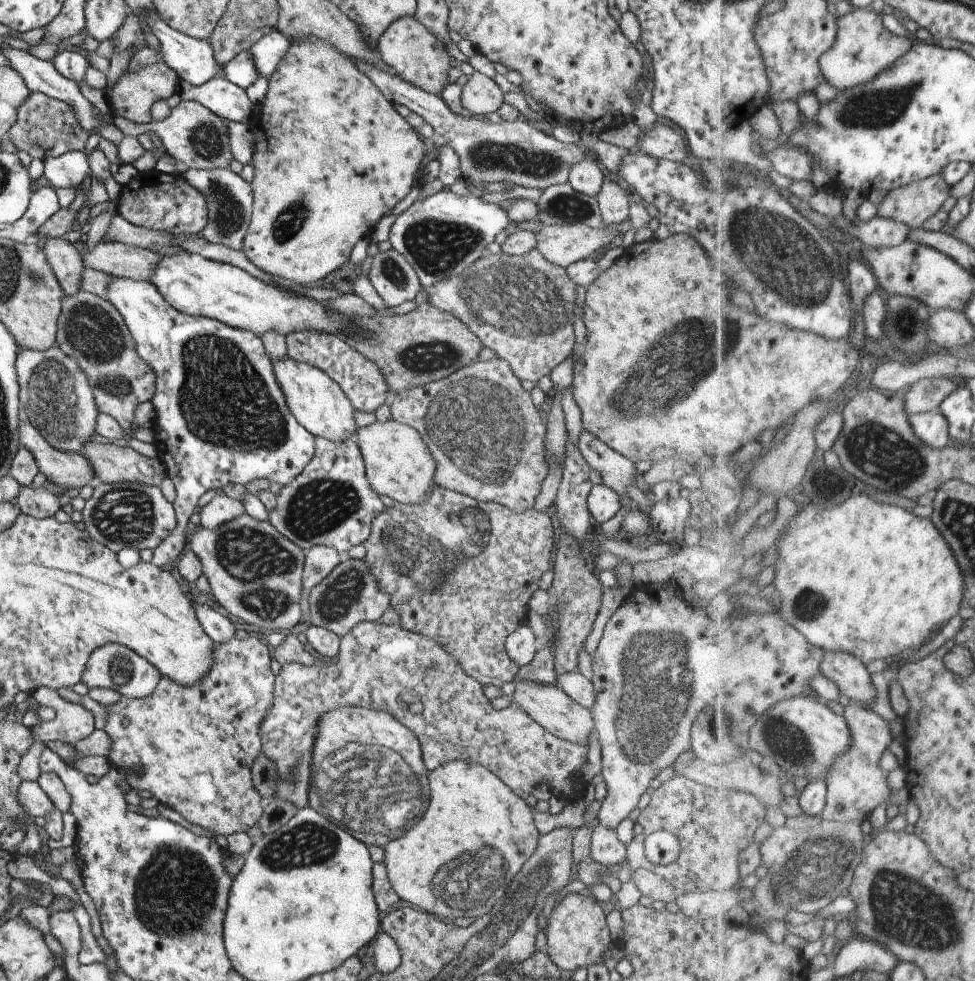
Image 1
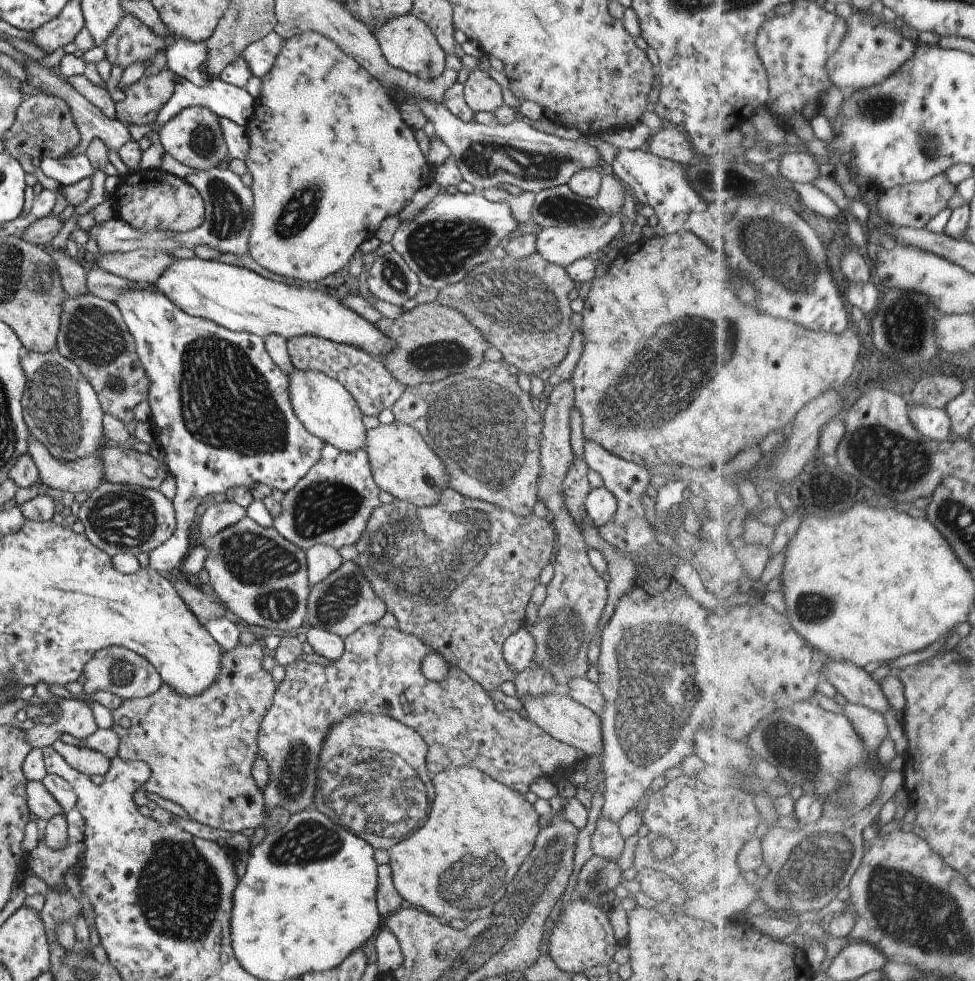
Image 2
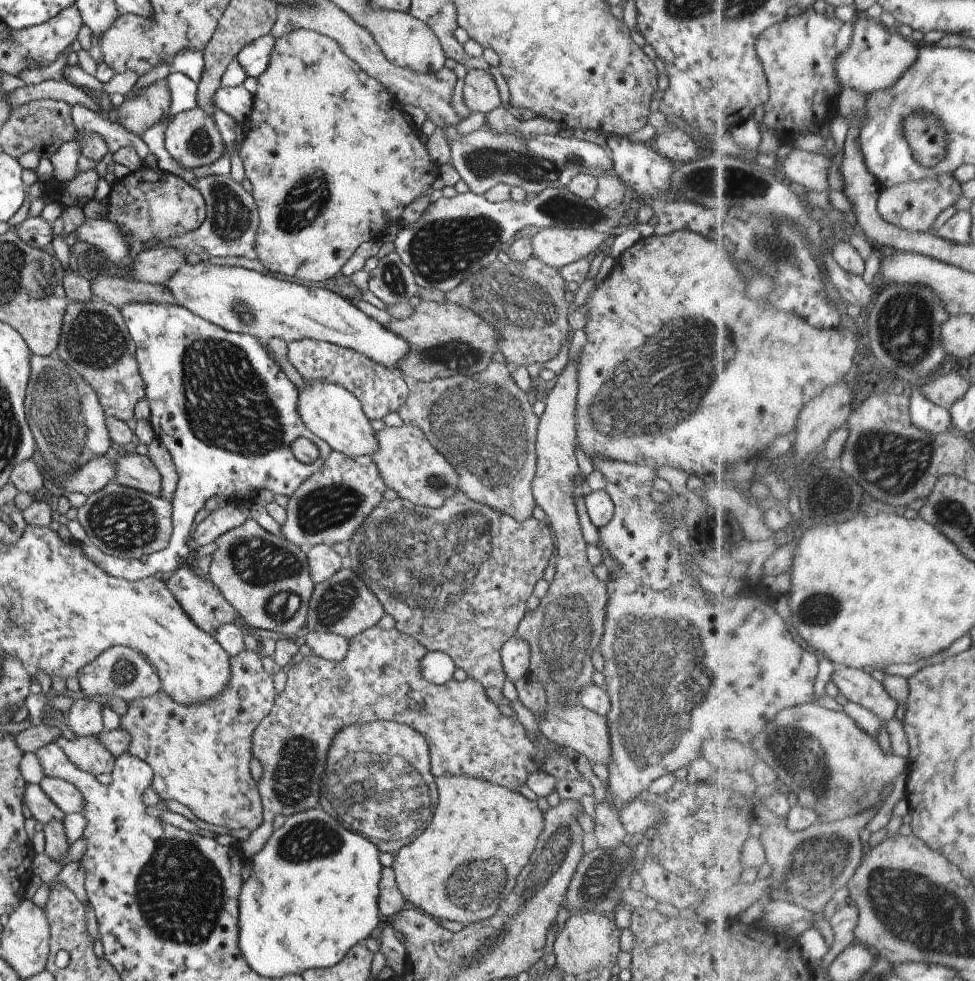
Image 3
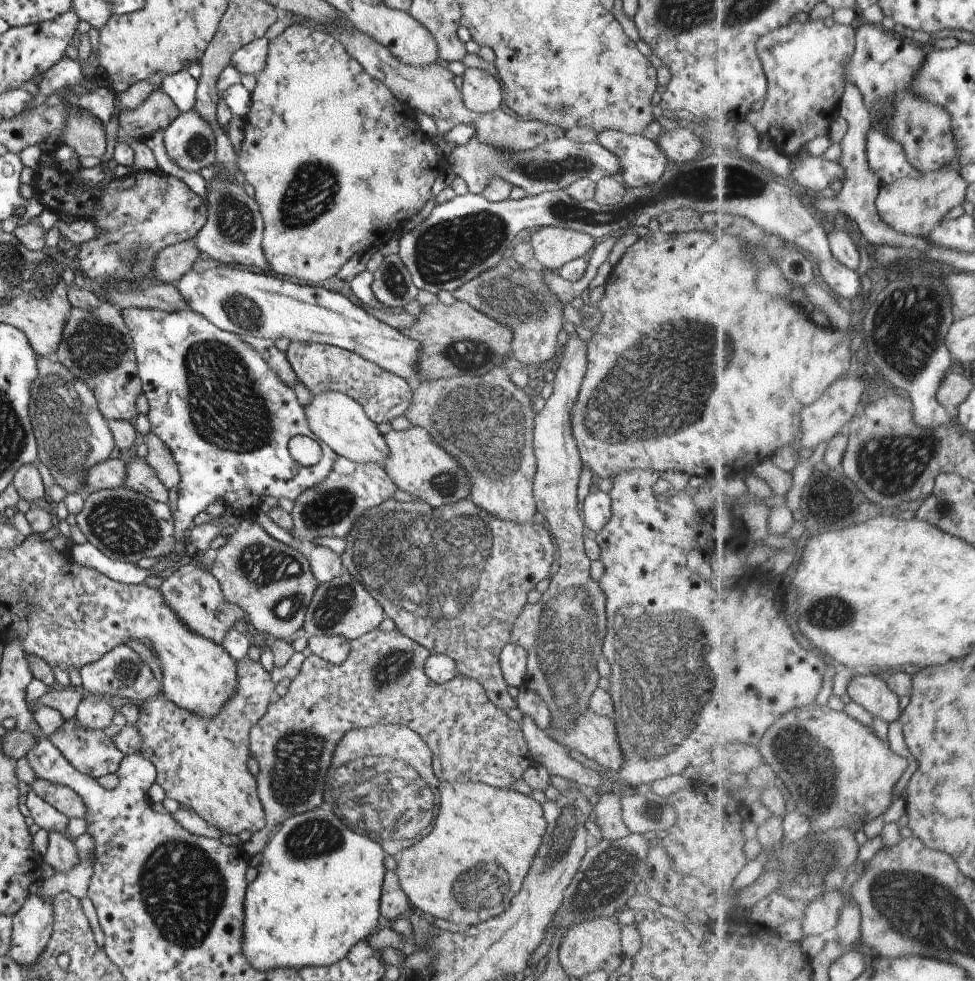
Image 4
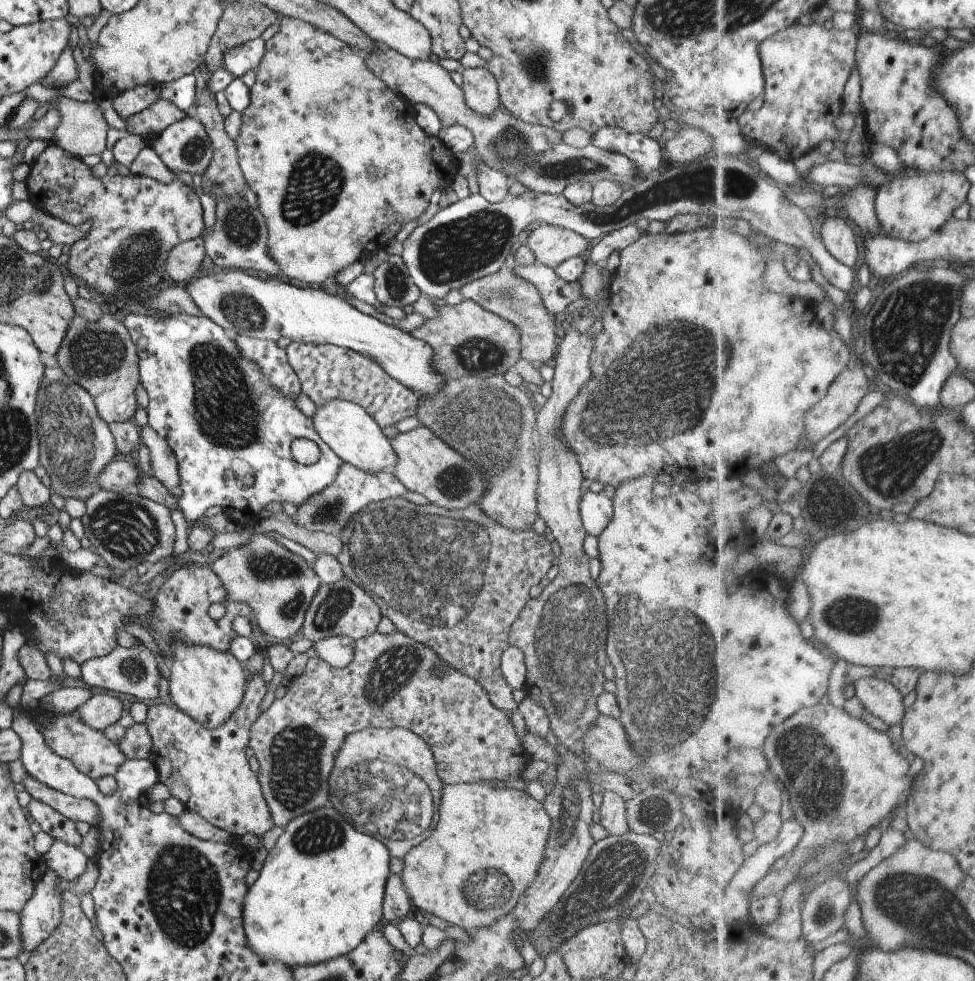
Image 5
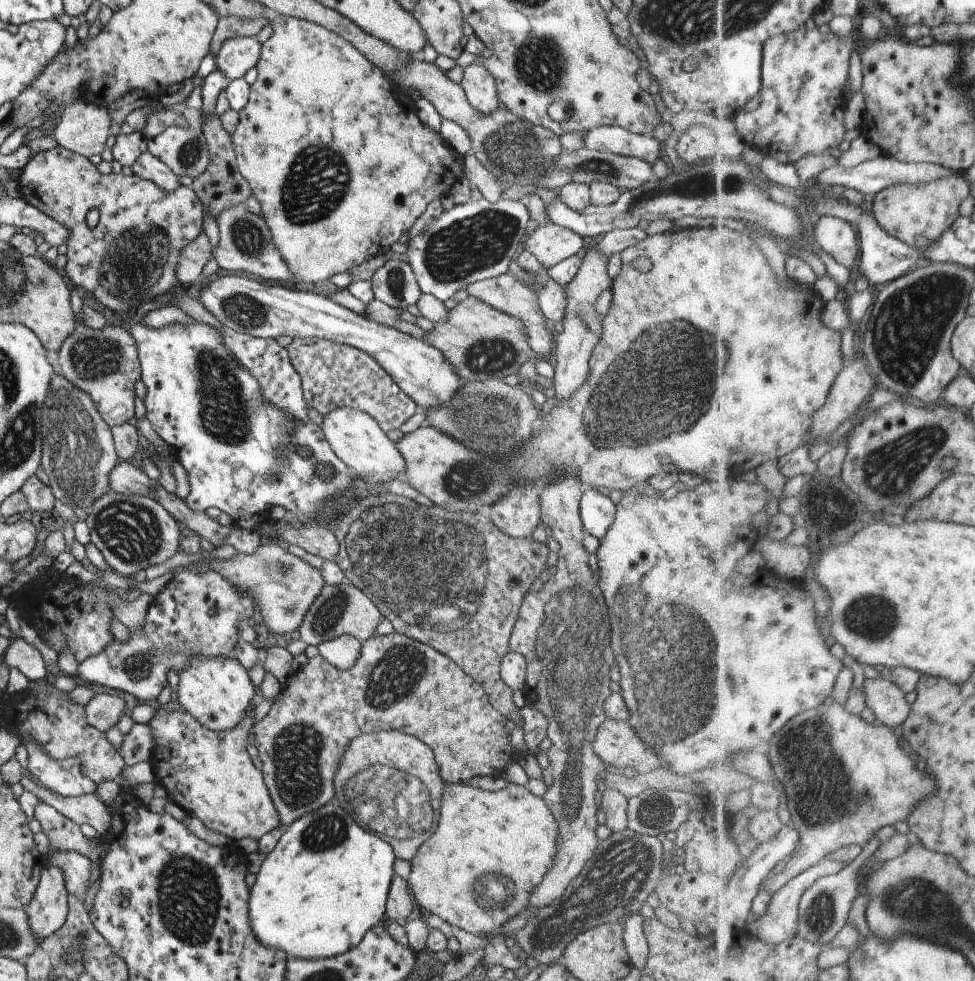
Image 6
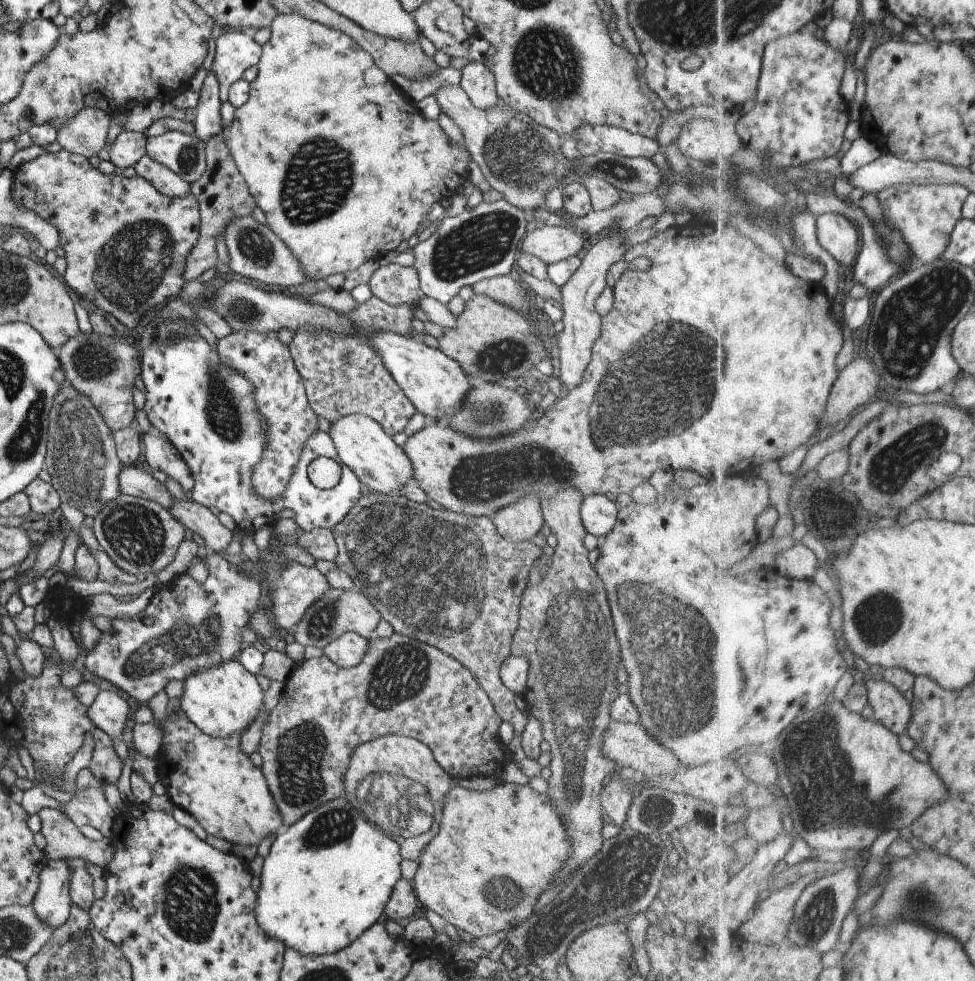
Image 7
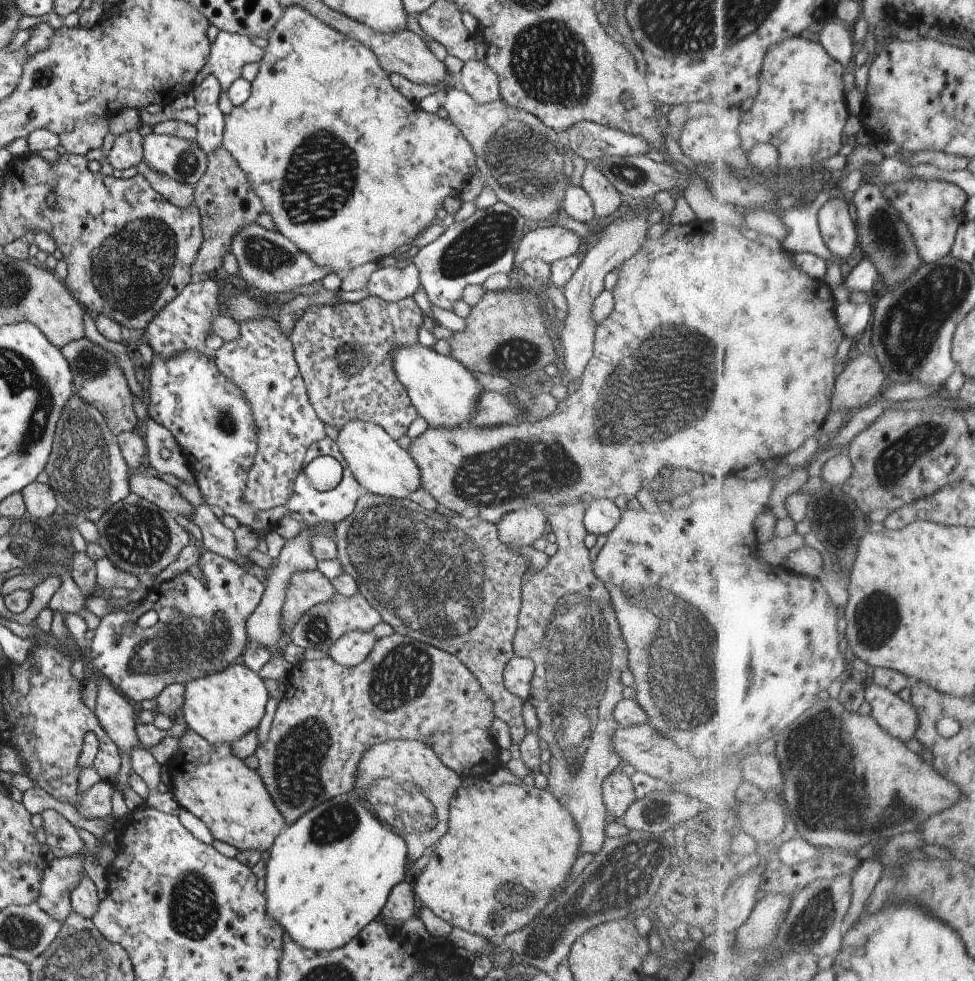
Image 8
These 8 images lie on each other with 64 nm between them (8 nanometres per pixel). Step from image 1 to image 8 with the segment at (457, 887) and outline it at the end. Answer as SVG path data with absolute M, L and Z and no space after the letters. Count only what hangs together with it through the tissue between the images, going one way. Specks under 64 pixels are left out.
M473 776L474 784L466 787L459 787L455 790L453 798L449 800L449 816L447 816L447 832L434 843L429 854L427 864L420 870L419 874L411 882L414 897L417 904L427 907L431 913L441 920L447 922L450 926L455 926L459 930L477 934L485 939L505 938L516 930L521 930L523 926L535 920L536 916L550 903L549 898L554 894L559 885L566 881L566 876L570 873L571 867L580 855L579 851L579 832L575 828L573 816L559 804L546 788L539 789L533 785L506 785L492 786L483 780L483 777Z

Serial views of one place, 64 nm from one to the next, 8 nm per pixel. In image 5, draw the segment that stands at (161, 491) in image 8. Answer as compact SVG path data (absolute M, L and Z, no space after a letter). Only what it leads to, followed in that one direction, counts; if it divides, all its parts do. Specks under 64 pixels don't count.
M111 460L99 472L99 489L113 491L117 494L133 492L137 482L139 482L137 466L133 467L125 460Z

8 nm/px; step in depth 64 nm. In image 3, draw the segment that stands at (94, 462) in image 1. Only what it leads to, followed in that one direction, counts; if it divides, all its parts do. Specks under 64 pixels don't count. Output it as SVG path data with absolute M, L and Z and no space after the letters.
M136 453L121 454L115 460L115 478L117 484L161 498L159 472L151 464L147 455Z

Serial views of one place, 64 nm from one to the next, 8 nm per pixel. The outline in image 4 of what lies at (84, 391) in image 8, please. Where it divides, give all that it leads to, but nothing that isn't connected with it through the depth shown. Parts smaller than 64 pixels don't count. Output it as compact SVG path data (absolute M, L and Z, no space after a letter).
M100 302L93 310L71 307L54 359L91 390L97 410L105 420L135 418L137 394L142 392L141 381L137 376L132 338L120 311L111 303Z

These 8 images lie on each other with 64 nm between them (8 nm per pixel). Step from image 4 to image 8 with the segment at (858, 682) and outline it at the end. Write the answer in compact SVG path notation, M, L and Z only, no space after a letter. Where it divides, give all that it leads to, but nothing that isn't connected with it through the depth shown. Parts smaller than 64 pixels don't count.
M873 682L867 685L865 696L871 706L871 715L883 730L903 742L916 737L921 718L911 702L905 702L899 694Z

